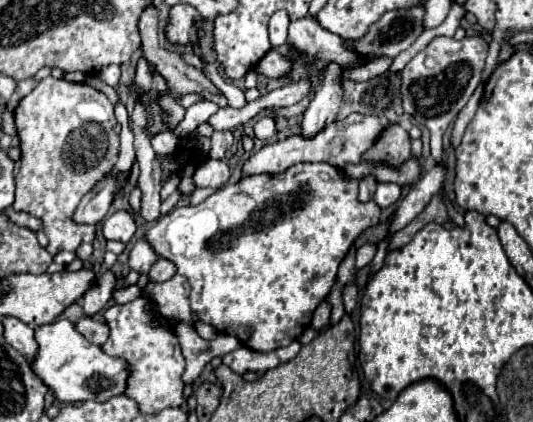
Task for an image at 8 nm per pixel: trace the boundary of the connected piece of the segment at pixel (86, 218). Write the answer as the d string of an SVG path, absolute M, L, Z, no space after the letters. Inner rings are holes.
M117 172L107 174L103 180L99 180L81 200L79 208L73 214L73 220L79 224L97 224L105 218L105 214L109 212L111 202L115 200L115 196L125 188L125 184L129 182L129 174L119 176Z

